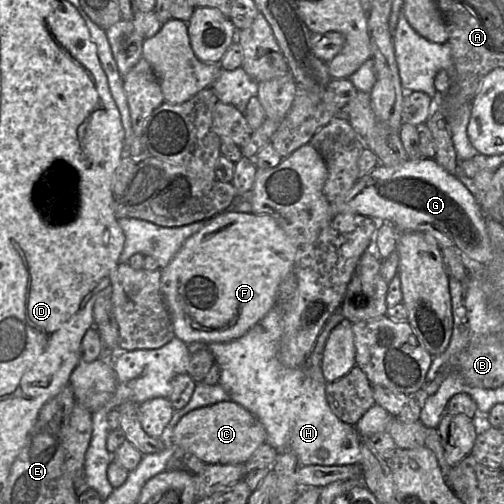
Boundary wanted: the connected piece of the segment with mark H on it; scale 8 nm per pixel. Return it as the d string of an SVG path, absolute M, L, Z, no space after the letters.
M276 304L267 315L244 336L226 343L194 342L189 344L190 355L207 348L221 368L219 384L230 400L251 412L263 425L267 441L278 453L291 450L302 466L343 466L361 461L360 436L353 425L341 421L330 409L326 399L326 385L321 365L287 368L279 360L278 347L283 334L283 307Z

